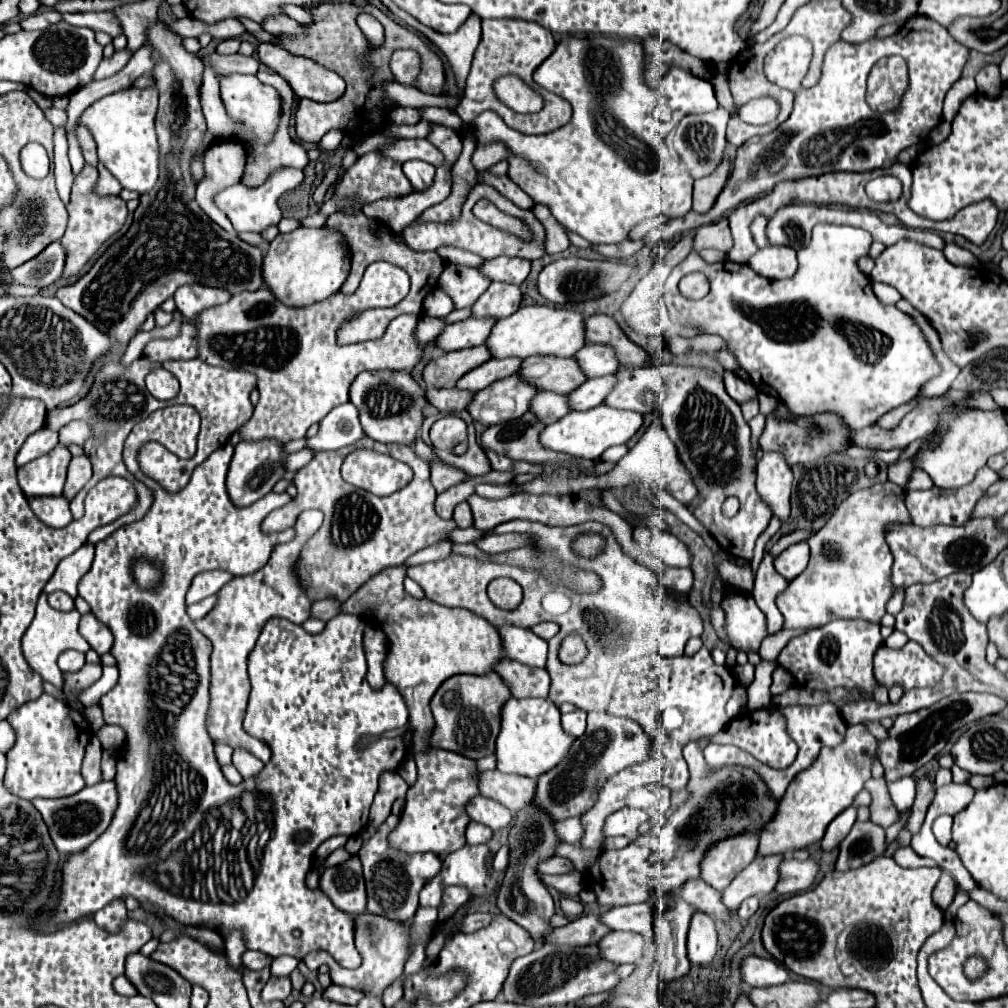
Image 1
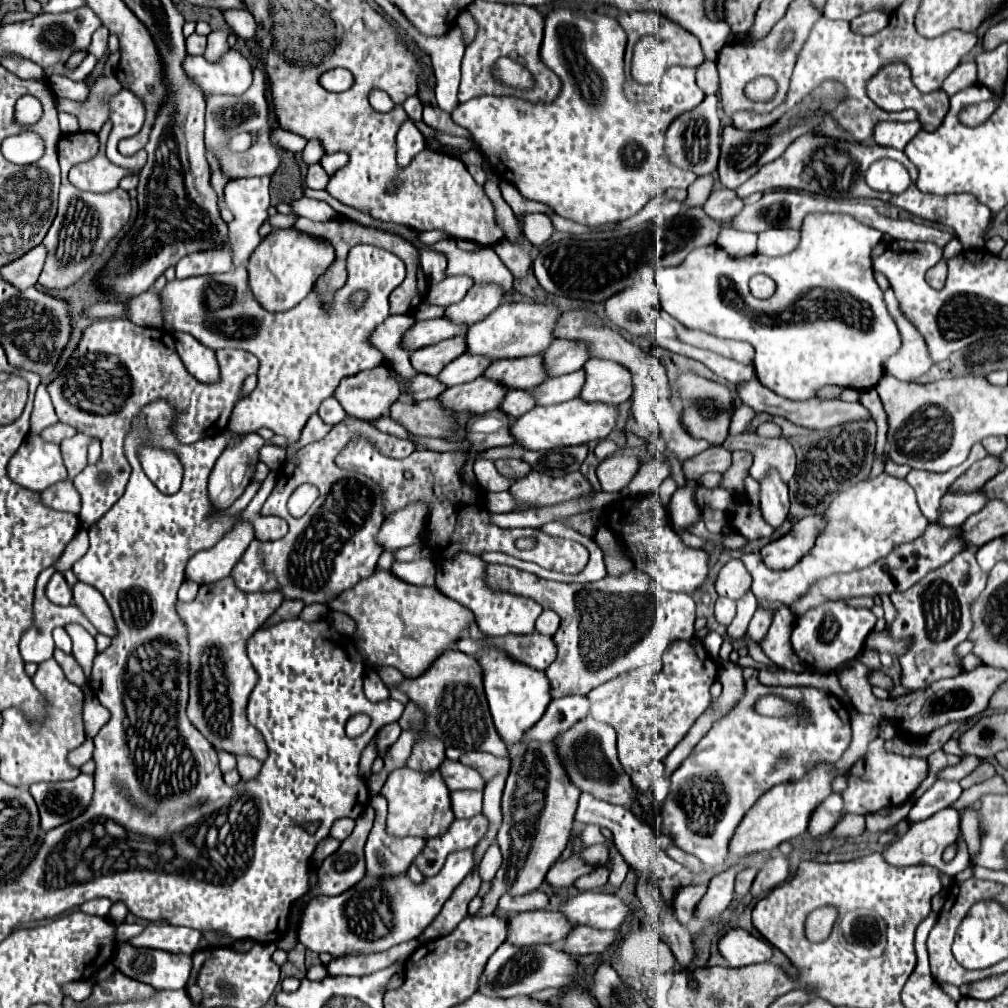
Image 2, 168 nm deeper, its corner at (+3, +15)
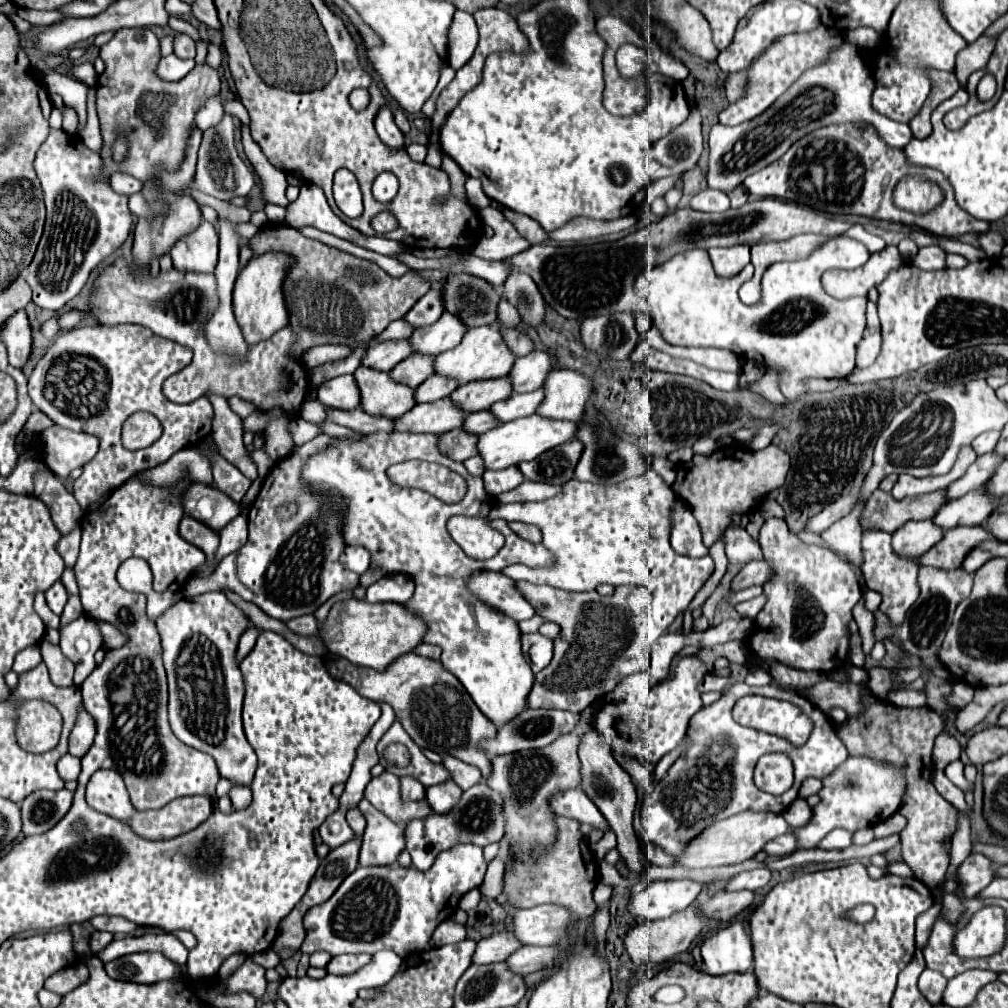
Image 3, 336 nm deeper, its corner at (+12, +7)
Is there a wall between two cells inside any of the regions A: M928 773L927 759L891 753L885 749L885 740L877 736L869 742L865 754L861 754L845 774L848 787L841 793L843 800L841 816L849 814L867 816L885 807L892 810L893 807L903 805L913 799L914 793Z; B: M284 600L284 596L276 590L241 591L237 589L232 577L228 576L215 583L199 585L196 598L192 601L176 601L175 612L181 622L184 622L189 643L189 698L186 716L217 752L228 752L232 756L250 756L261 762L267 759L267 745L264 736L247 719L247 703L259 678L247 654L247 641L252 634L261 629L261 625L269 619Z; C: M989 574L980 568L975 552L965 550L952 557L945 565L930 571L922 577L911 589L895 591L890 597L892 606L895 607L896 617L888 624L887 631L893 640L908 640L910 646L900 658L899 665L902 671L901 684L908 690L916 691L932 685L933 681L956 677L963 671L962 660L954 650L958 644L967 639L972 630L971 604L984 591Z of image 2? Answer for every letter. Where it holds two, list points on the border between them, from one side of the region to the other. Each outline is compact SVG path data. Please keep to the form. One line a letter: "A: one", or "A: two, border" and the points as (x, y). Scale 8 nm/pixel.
A: one
B: one
C: one

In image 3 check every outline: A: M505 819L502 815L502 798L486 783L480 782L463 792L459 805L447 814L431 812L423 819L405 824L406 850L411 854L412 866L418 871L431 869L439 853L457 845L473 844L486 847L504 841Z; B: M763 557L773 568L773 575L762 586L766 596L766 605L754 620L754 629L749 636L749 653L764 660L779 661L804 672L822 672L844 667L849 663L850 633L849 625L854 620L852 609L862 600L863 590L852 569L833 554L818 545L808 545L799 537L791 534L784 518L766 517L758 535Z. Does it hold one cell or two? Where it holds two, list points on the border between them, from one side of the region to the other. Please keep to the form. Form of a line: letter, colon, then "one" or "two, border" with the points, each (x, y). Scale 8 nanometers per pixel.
A: one
B: one

